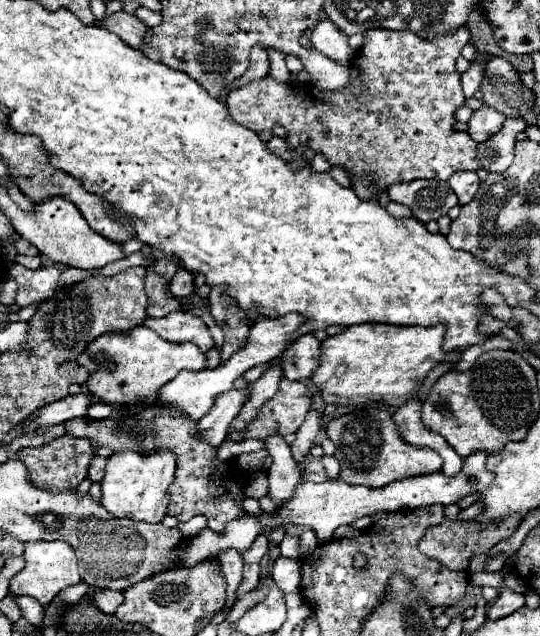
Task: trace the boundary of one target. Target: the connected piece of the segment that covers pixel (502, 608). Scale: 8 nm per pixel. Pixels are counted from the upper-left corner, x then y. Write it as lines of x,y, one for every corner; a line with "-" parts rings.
502,589
502,593
498,595
498,599
492,603
488,617
506,617
508,613
514,613
516,609
520,609
524,605
524,595
522,593
514,593
510,589

